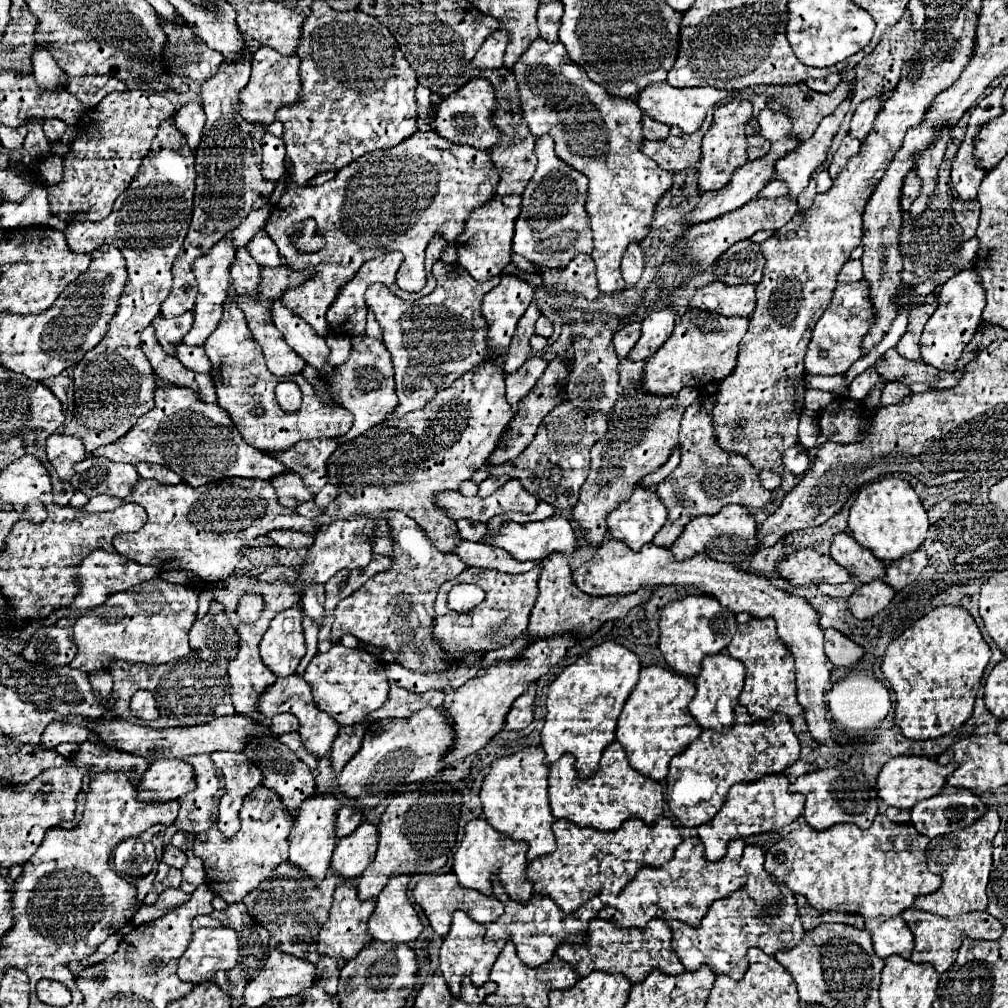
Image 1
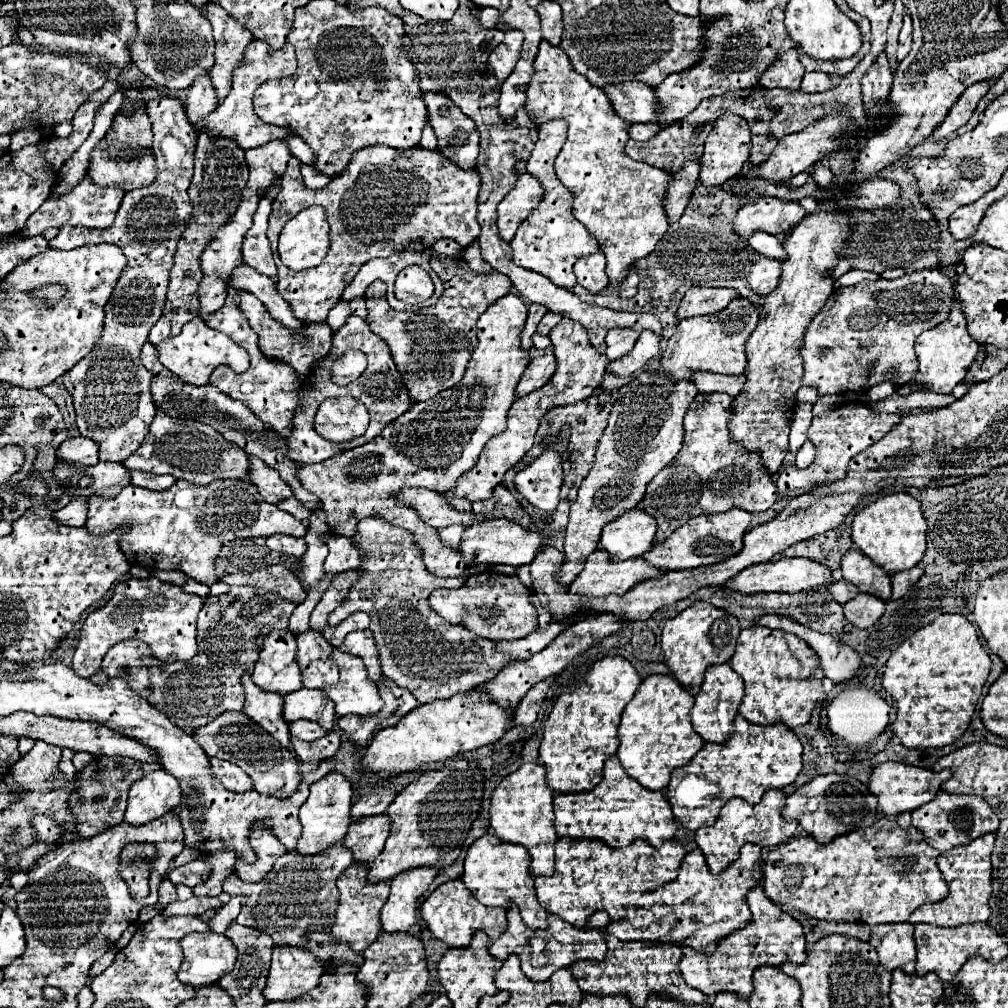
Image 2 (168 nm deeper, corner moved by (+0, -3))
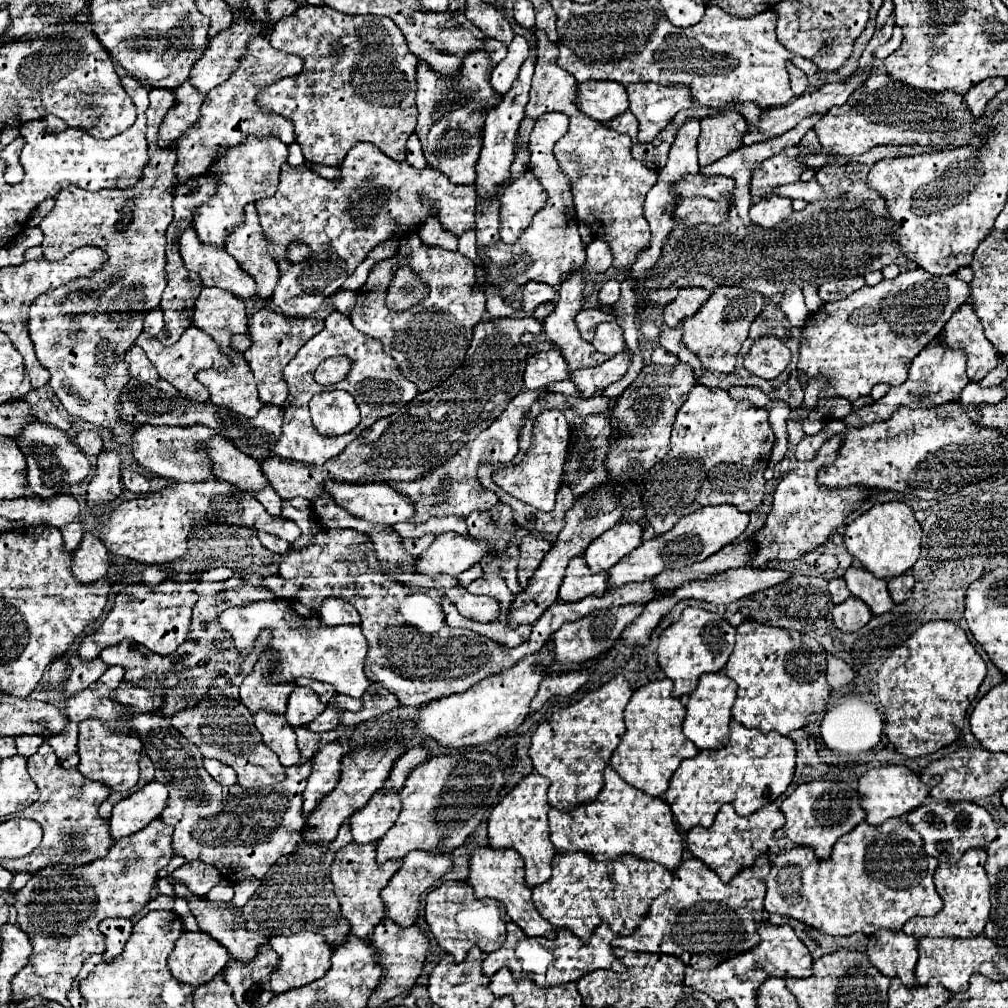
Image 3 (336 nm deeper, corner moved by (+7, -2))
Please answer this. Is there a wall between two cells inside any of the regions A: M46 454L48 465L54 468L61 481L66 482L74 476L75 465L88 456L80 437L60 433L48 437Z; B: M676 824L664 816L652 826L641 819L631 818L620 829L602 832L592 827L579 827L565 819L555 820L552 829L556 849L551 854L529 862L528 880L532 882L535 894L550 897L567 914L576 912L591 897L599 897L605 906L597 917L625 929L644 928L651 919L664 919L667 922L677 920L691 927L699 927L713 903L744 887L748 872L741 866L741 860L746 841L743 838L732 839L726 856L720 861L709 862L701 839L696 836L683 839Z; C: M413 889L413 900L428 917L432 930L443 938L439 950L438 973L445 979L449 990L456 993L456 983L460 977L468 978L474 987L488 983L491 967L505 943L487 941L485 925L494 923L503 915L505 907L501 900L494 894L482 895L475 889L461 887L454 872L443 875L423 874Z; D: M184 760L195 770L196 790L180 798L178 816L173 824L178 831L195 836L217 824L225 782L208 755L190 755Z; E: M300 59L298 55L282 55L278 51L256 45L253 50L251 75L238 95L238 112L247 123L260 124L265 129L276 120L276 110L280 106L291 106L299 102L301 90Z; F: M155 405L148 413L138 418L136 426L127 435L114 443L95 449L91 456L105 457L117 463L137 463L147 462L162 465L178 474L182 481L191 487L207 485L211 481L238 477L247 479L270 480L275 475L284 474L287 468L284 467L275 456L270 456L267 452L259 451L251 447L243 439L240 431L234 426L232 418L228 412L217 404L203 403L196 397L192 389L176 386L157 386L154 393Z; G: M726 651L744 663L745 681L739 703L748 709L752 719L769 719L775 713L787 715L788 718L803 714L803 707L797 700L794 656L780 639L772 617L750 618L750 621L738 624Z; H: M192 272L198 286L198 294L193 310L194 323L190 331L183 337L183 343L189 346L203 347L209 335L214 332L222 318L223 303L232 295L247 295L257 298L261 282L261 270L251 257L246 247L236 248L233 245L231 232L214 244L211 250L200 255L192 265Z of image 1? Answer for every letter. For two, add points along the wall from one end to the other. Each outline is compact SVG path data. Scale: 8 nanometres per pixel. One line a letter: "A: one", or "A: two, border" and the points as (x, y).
A: one
B: two, border (683, 839), (666, 864), (657, 867), (643, 866), (619, 892), (615, 902), (605, 906)
C: two, border (484, 925), (463, 910), (457, 910), (452, 915), (450, 928), (443, 938)
D: one
E: one
F: one
G: one
H: two, border (237, 248), (233, 263), (229, 267), (229, 290), (231, 292)

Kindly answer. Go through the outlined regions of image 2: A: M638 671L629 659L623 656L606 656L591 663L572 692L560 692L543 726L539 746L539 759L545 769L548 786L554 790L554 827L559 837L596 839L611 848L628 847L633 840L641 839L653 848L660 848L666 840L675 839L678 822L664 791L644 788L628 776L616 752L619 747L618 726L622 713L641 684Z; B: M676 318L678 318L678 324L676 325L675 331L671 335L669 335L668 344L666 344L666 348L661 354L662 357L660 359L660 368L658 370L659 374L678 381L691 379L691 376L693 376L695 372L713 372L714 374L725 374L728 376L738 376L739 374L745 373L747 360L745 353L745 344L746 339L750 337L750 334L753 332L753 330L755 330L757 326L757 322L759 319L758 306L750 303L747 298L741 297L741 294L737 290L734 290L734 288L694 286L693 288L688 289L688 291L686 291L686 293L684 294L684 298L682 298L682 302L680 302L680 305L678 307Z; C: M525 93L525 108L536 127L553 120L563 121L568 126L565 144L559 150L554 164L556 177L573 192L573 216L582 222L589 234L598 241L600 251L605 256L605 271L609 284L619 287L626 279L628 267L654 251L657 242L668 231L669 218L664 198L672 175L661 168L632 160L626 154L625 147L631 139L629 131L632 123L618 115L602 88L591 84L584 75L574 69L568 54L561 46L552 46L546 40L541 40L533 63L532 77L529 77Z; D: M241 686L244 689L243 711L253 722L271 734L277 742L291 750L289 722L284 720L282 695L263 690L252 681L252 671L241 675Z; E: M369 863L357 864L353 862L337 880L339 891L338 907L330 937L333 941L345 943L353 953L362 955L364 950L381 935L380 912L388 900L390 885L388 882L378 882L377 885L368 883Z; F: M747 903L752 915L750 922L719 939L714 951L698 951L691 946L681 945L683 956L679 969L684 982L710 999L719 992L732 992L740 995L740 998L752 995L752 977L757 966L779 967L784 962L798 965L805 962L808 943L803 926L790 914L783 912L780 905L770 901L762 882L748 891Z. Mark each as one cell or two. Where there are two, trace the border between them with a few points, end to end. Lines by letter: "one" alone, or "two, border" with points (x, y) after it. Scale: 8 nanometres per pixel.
A: two, border (615, 755), (610, 755), (603, 762), (600, 781), (591, 789), (555, 793)
B: two, border (740, 297), (732, 300), (719, 311), (710, 314), (691, 315), (678, 321)
C: one
D: one
E: one
F: one

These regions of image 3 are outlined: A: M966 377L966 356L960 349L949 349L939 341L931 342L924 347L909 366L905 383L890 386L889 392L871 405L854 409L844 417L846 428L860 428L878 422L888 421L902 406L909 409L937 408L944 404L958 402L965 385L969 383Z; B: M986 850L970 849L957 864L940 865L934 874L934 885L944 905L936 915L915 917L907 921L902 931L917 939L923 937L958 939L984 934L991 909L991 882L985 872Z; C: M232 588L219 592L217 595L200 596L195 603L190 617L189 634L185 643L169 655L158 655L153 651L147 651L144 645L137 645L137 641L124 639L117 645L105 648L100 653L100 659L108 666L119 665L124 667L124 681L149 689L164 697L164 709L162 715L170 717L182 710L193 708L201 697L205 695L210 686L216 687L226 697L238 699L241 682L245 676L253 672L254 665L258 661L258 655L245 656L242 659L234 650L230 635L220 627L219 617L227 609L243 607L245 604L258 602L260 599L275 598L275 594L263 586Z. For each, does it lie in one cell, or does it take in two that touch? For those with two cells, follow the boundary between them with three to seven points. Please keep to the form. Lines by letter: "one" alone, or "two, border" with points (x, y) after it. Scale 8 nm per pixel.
A: one
B: one
C: one

